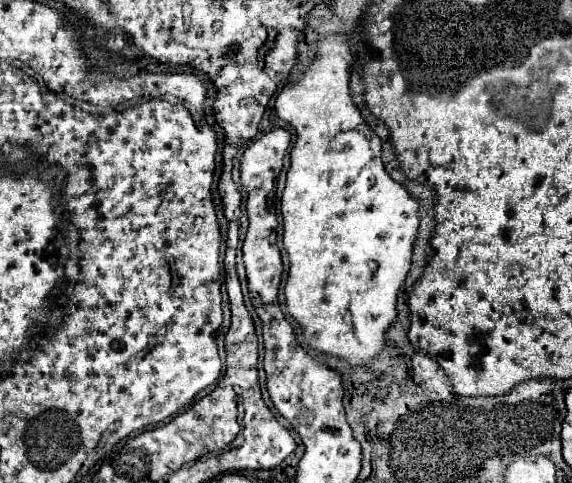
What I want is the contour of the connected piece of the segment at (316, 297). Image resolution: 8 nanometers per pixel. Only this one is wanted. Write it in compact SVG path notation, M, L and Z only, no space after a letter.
M331 33L327 37L323 37L321 41L315 43L315 57L311 61L311 65L305 69L305 73L299 77L299 81L289 81L275 103L277 115L287 121L289 125L295 127L297 131L297 141L295 147L291 151L291 167L289 167L289 179L285 183L283 189L283 197L281 197L281 215L285 215L285 251L289 255L289 279L285 285L285 297L287 297L287 311L289 315L301 325L301 333L305 337L305 341L309 343L311 349L321 351L325 355L333 355L339 359L345 359L347 365L351 367L369 367L375 357L381 353L381 349L385 347L385 331L391 327L391 323L397 321L397 295L399 289L411 269L411 255L413 255L413 243L417 239L417 229L419 229L419 199L415 199L405 185L393 181L389 177L389 173L385 171L385 165L381 161L381 139L375 135L375 131L365 123L365 119L361 117L359 109L355 107L351 93L349 93L349 69L353 65L353 53L351 53L351 45L349 39L341 33Z

